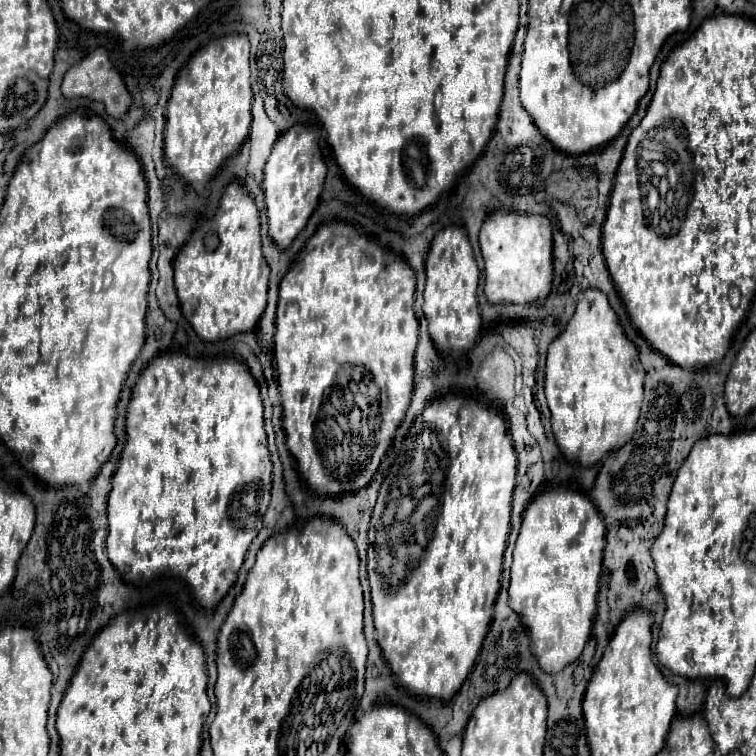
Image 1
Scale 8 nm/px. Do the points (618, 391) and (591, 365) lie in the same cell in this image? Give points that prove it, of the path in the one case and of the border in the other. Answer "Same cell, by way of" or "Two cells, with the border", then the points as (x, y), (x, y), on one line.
Same cell, by way of (612, 389)

